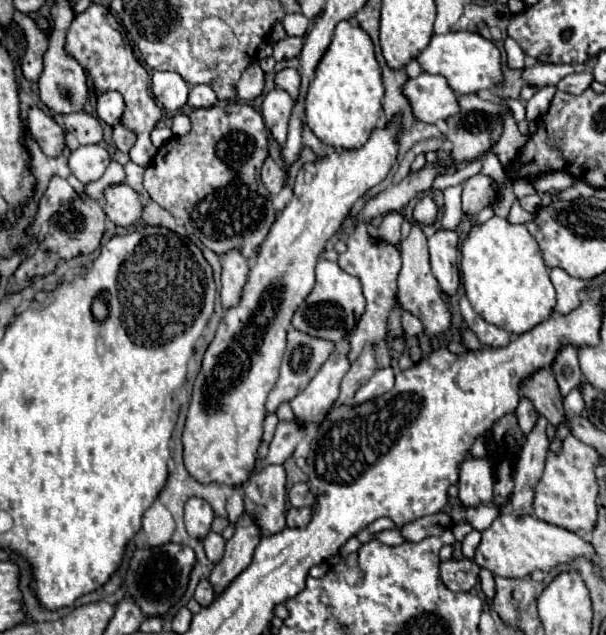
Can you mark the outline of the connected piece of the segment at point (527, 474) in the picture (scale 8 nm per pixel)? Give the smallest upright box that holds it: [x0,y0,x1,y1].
[511,414,549,516]

